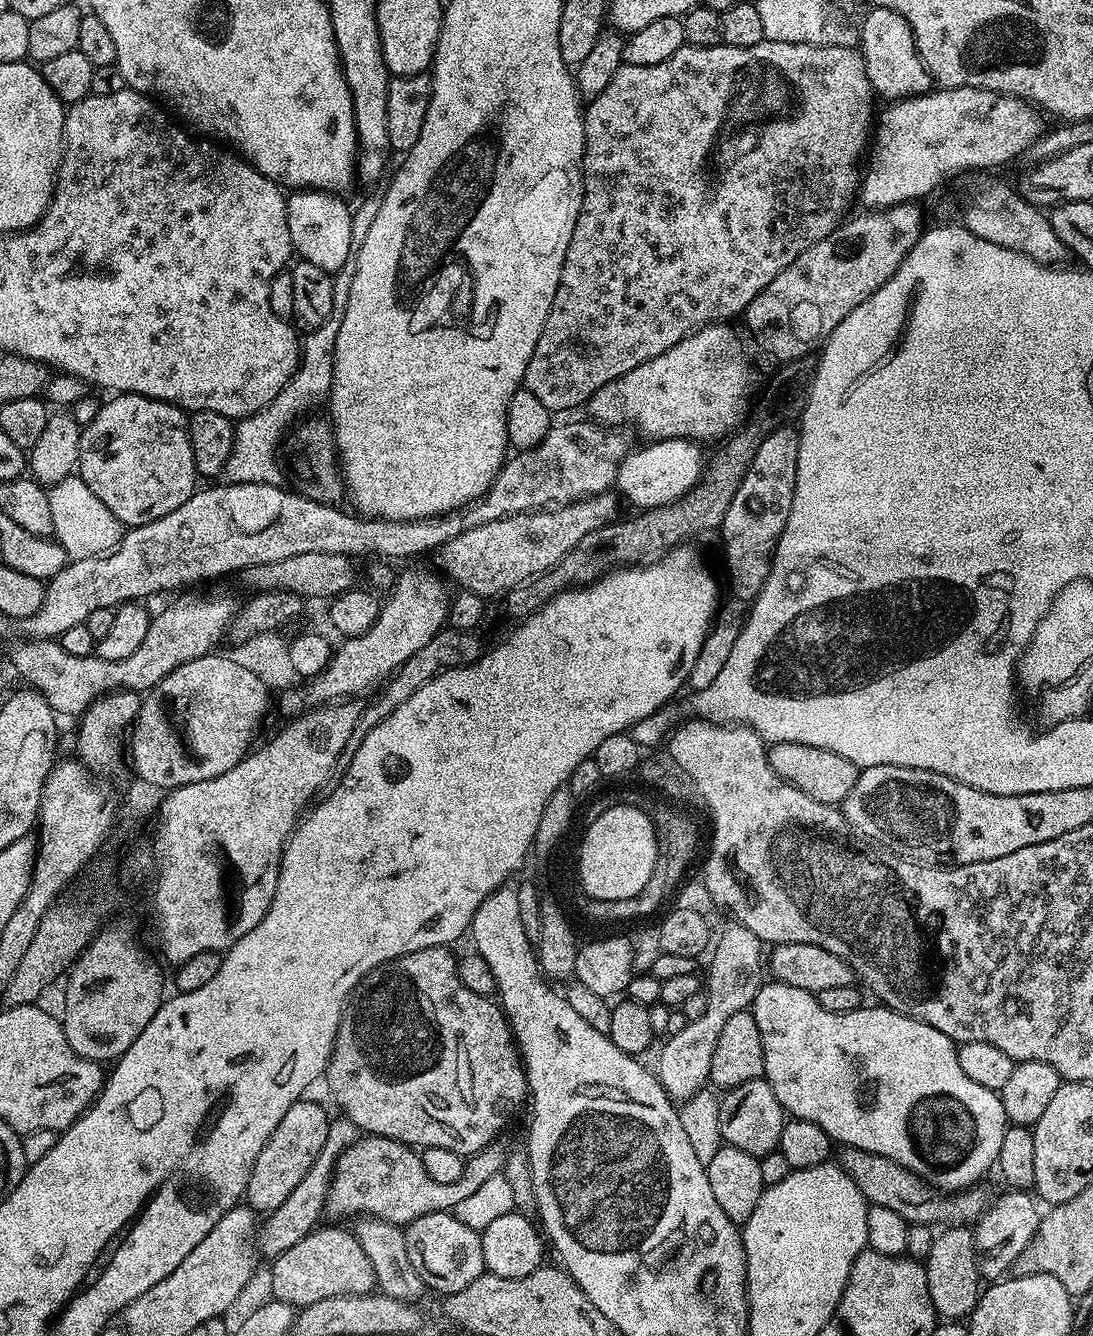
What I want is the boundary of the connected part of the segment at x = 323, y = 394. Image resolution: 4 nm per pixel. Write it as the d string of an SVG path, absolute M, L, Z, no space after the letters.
M349 260L342 265L334 279L334 310L333 316L318 330L307 333L302 340L302 355L296 373L292 375L292 381L275 396L262 410L258 410L253 416L245 416L236 424L236 437L234 438L234 450L228 459L227 475L233 481L241 484L275 484L281 478L280 468L276 465L276 452L281 451L282 441L286 433L293 427L297 418L311 413L315 404L323 405L328 399L328 393L332 391L332 379L334 378L334 342L338 342L338 328L340 317L346 310L346 302L350 294L350 286L354 282L356 273L356 261Z

